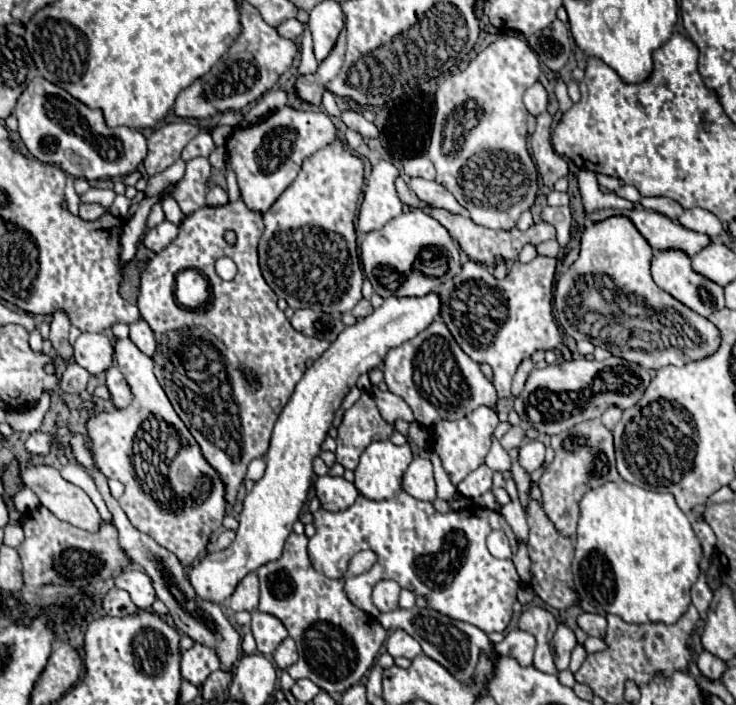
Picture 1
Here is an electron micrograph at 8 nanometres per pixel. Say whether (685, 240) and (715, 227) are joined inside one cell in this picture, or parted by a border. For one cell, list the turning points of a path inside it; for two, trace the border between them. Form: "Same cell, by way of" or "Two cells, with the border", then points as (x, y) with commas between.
Two cells, with the border (677, 221), (683, 227), (685, 227), (685, 229), (708, 235), (710, 237), (710, 240)

